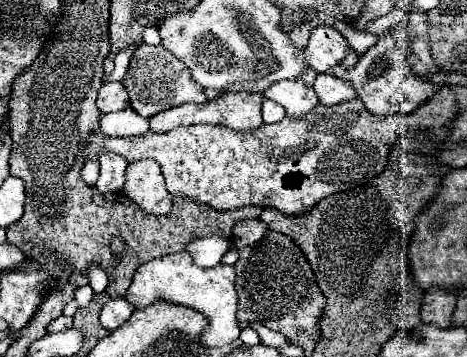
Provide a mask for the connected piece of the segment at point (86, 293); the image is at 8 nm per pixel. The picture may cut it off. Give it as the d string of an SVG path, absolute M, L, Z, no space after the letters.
M78 287L78 289L74 291L74 301L78 303L78 307L86 307L92 299L94 299L92 287Z

